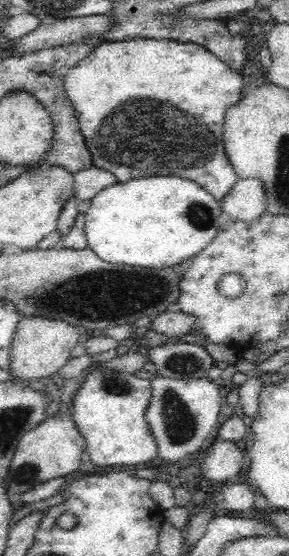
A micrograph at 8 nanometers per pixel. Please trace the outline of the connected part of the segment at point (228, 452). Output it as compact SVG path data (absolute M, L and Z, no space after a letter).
M220 441L213 444L212 450L207 454L201 466L201 474L212 482L228 481L245 469L246 462L247 453L236 442Z

